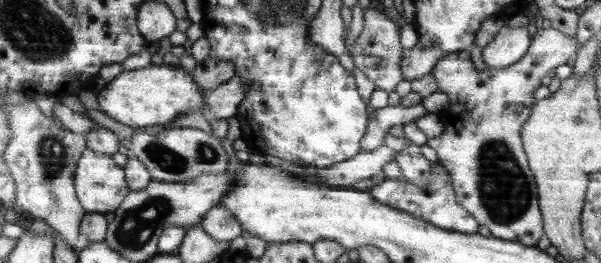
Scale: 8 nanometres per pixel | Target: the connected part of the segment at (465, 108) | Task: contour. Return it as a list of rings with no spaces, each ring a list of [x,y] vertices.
[[[551,28],[536,32],[530,41],[526,54],[517,63],[503,69],[485,68],[478,72],[468,50],[449,52],[439,58],[429,73],[435,77],[437,90],[449,98],[450,105],[445,113],[440,114],[443,132],[437,138],[427,139],[426,144],[436,151],[436,160],[448,173],[456,199],[481,226],[487,227],[491,236],[535,247],[544,235],[543,217],[539,207],[539,190],[528,168],[528,155],[524,151],[520,132],[535,102],[532,97],[535,87],[545,82],[549,70],[567,64],[567,60],[577,53],[578,47],[575,37],[567,37]]]

